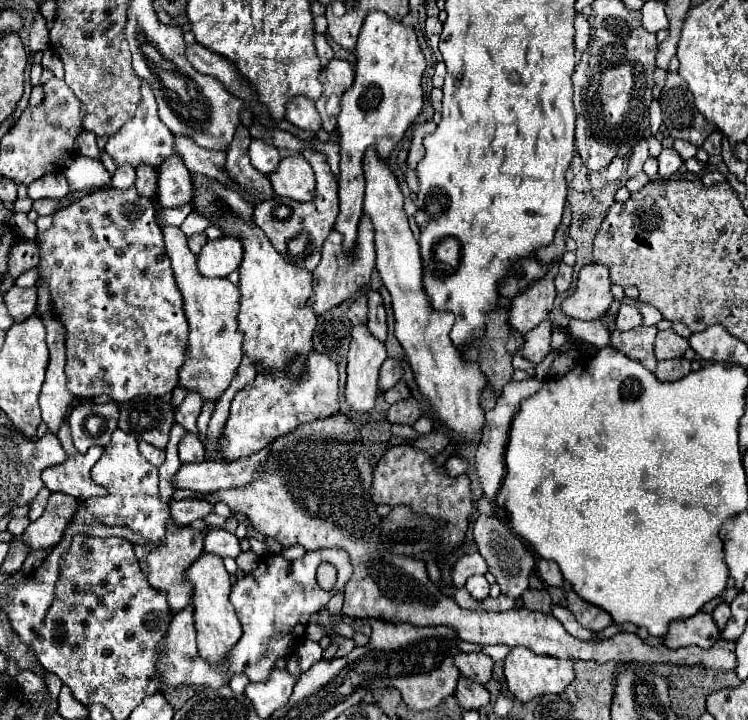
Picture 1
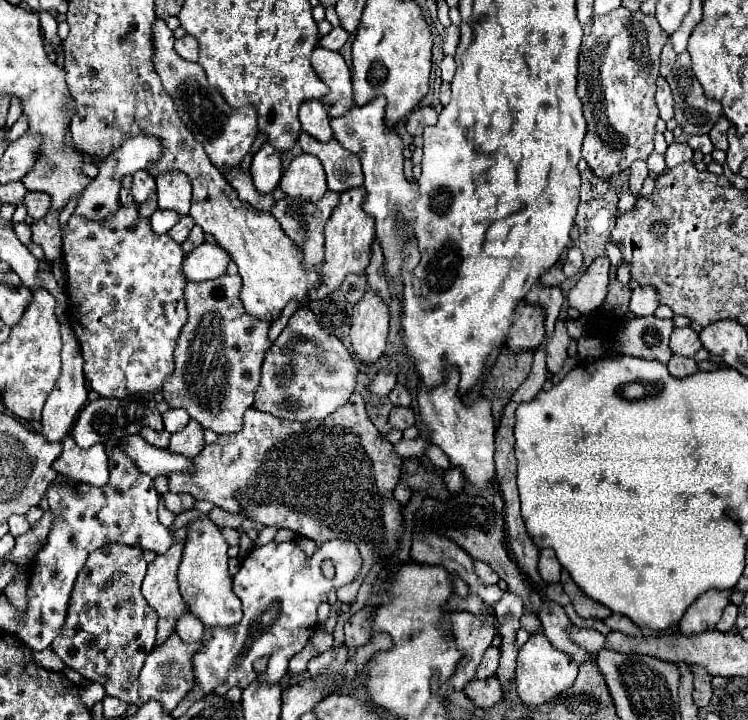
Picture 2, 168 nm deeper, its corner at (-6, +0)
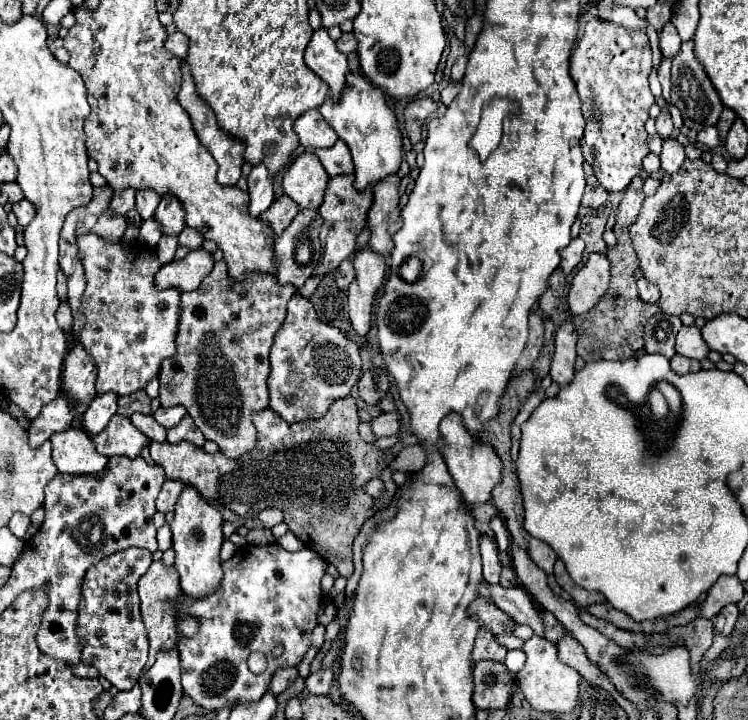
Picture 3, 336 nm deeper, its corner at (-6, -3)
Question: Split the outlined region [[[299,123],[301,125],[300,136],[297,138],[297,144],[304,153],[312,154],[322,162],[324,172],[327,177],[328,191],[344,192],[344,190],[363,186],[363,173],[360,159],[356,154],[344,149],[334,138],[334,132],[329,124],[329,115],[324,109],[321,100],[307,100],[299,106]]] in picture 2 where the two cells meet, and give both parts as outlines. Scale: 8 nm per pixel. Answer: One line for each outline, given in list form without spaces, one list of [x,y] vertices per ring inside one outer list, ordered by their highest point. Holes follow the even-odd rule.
[[[307,100],[299,106],[299,123],[301,131],[310,134],[319,142],[328,142],[334,138],[334,132],[329,124],[329,115],[321,100]]]
[[[300,131],[297,144],[304,153],[312,154],[322,162],[327,177],[328,191],[344,192],[344,190],[363,186],[363,173],[360,159],[356,154],[344,149],[335,138],[328,142],[316,141],[310,134]]]

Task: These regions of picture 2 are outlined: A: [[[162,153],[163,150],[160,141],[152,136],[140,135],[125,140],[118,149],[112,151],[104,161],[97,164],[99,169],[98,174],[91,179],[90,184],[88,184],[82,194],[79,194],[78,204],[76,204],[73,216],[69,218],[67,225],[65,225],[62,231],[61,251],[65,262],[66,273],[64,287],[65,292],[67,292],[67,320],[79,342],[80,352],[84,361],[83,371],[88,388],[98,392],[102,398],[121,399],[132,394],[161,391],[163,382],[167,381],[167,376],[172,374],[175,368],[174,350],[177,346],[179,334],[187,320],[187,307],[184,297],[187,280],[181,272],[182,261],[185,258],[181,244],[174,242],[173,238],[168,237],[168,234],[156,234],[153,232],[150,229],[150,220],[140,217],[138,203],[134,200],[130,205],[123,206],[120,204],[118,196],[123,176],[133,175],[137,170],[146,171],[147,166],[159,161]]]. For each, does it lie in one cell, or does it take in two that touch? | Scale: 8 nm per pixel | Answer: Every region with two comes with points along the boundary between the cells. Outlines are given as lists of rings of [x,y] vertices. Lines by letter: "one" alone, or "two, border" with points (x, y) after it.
A: two, border (121, 205), (112, 217), (107, 220), (98, 221), (73, 215)

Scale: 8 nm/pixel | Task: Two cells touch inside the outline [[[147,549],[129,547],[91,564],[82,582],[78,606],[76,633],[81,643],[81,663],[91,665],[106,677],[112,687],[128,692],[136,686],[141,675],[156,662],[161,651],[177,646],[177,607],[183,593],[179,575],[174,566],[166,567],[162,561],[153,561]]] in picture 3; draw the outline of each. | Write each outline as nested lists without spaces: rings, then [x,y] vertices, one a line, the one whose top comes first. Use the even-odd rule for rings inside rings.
[[[136,547],[117,551],[109,557],[104,557],[104,559],[91,564],[91,567],[86,570],[82,582],[76,626],[77,637],[81,643],[81,663],[97,669],[100,676],[106,677],[110,685],[116,687],[118,692],[128,692],[136,686],[141,675],[144,674],[143,670],[149,659],[148,631],[144,620],[142,620],[137,584],[153,562],[152,554],[147,549]]]
[[[153,561],[148,571],[140,577],[137,584],[137,592],[140,598],[140,610],[142,620],[148,631],[149,659],[143,672],[156,662],[156,656],[161,651],[167,651],[177,646],[179,633],[176,629],[177,607],[180,603],[180,596],[183,593],[179,584],[179,575],[174,566],[166,567],[162,561]]]

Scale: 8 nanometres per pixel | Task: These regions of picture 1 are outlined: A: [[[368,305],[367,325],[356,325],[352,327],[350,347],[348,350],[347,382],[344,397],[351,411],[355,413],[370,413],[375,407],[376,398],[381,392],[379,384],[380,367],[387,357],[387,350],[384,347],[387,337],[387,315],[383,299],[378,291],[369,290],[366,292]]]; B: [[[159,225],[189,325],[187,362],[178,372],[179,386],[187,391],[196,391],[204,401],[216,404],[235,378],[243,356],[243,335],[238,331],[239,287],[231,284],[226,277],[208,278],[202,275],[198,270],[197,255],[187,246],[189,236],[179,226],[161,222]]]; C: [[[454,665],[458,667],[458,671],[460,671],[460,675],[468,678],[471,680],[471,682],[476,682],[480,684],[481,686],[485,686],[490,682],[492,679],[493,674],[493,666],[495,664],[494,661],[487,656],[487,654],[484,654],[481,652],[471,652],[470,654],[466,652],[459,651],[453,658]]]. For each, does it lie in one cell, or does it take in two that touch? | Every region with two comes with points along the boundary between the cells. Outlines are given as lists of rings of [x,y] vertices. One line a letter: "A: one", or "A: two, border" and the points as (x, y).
A: two, border (367, 325), (367, 329), (383, 343)
B: one
C: one

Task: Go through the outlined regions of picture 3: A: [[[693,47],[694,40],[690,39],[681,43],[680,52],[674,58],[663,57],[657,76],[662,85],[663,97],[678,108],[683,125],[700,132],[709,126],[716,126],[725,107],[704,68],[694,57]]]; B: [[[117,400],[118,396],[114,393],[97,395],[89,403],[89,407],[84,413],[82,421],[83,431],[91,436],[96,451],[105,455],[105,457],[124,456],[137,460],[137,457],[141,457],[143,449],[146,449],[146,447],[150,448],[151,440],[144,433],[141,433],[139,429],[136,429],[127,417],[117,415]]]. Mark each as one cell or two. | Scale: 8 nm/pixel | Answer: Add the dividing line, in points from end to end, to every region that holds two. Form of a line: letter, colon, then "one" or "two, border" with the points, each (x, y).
A: two, border (672, 58), (670, 62), (670, 95), (668, 100)
B: two, border (117, 415), (101, 431), (91, 436)

